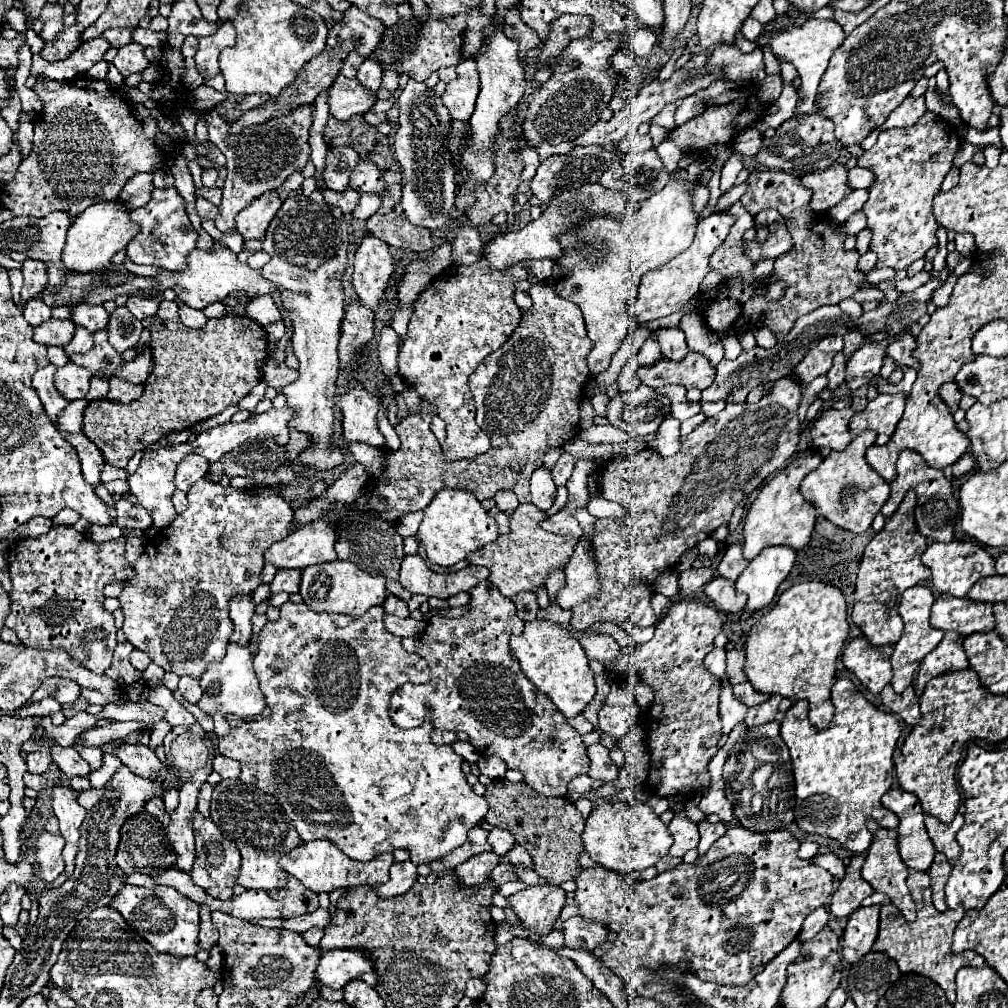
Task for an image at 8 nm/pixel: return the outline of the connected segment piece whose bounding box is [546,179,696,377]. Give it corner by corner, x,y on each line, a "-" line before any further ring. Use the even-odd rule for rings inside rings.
678,179
642,201
636,217
624,217
624,221
606,217
588,221
588,225
580,225
576,233
564,237
564,249
568,249
568,253
564,253
560,261
554,261
554,273
546,285
582,309
588,337
594,341
586,359
592,377
608,369
612,355
636,325
636,317
630,315
630,309
634,309
630,295
638,293
642,275
666,265
686,251
694,239
694,231
696,213
688,187

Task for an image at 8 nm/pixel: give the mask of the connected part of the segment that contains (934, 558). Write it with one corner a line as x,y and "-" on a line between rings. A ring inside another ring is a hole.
934,541
924,551
922,563
926,567
930,567
930,571
932,571
934,589
940,591
940,593
950,593
954,597
966,597
970,587
980,577
988,577
988,575
996,573
994,571
994,559
990,557
990,553
982,545
972,543
972,541
950,541
950,543

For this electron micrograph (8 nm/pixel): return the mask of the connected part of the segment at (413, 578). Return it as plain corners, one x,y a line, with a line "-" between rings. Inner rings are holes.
406,555
400,567
400,583
410,593
422,593
426,597
448,599
460,591
472,591
480,581
488,577
488,569
468,565
454,573
436,573
428,569
420,555

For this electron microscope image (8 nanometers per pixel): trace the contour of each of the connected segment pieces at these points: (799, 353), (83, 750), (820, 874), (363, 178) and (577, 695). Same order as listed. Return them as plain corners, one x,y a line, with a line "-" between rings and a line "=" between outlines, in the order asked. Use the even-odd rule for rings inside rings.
824,305
824,307
818,307
802,317
798,317
796,325
792,327
792,331
786,335
786,341
782,343
776,343
772,349
762,349
762,347
754,347
750,351
744,351
738,359
734,361
728,361
728,359
722,359
716,367
716,379
714,383
702,391
702,403
708,403
708,401
726,401
726,403
744,403
746,401
746,395
758,387
760,383
764,381
778,381
782,379
784,375
788,375
802,359
804,355
816,347
820,343
820,339
824,339
826,335
844,335
846,329
854,327
854,321
844,315
840,311
838,305
=
76,745
76,747
78,747
80,757
88,761
90,771
96,771
96,769
102,767
102,751
100,751
100,747
82,747
82,745
=
732,825
706,855
698,857
694,865
680,863
670,871
658,873
650,881
628,883
622,873
612,873
600,865
584,869
576,877
578,889
574,899
582,917
598,921
608,931
618,935
610,953
602,957
602,963
620,975
621,979
623,967
656,969
660,965
680,965
680,969
688,969
703,981
714,981
718,985
744,985
744,981
750,981
750,977
764,969
764,965
776,957
780,949
788,947
798,937
804,919
814,909
824,905
834,889
834,879
826,869
820,869
814,863
798,857
798,845
798,839
784,829
754,833
742,825
-
604,889
616,889
616,893
608,895
-
732,929
736,929
736,955
730,949
734,943
730,933
=
360,159
352,171
352,189
358,193
380,193
382,185
378,167
368,159
=
530,621
524,625
524,631
518,637
510,637
510,647
524,675
546,693
552,703
560,709
564,717
576,717
596,695
594,673
588,667
586,653
578,639
574,639
566,629
552,621

